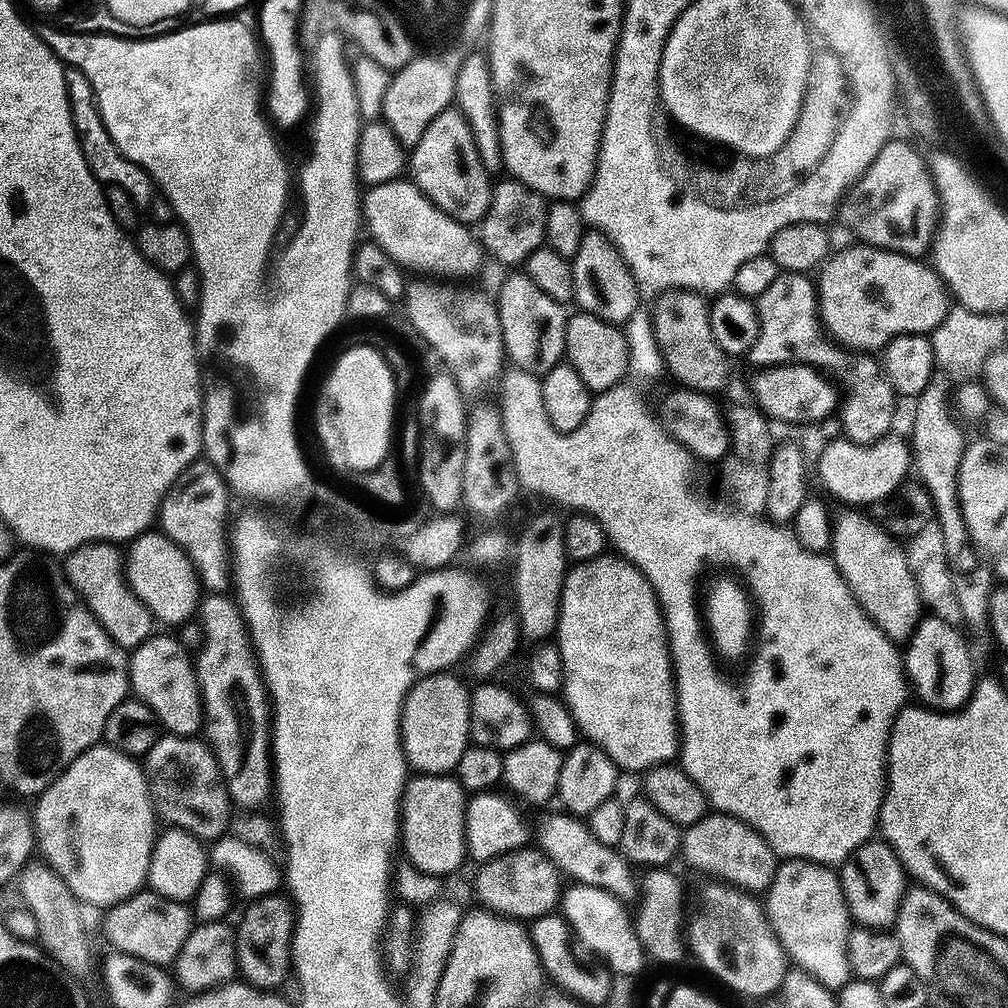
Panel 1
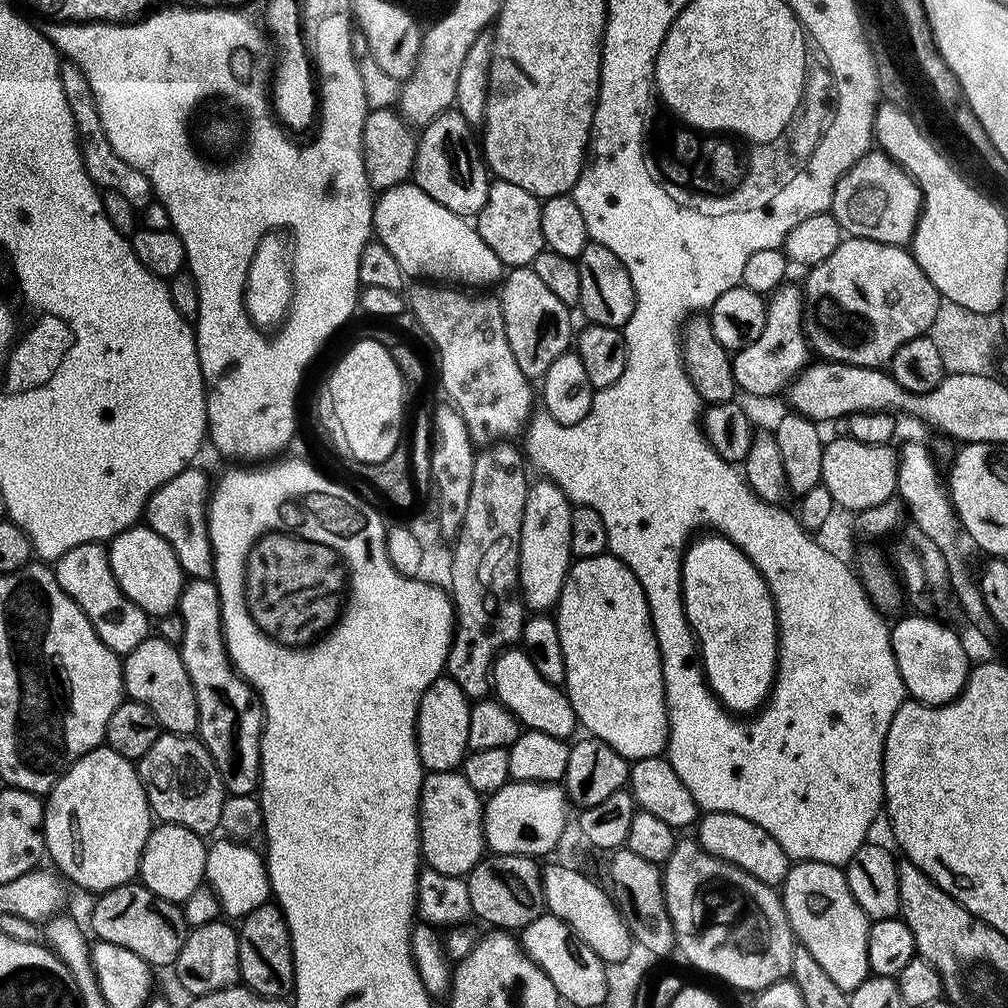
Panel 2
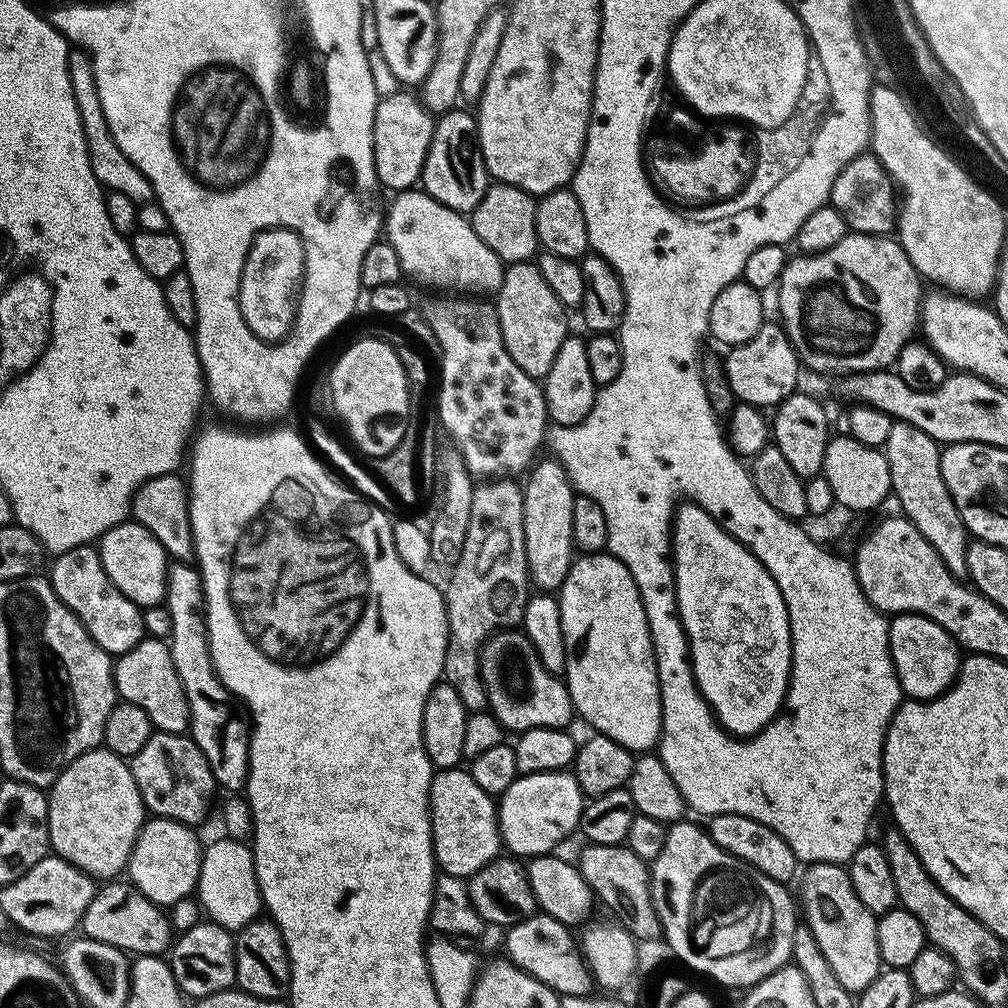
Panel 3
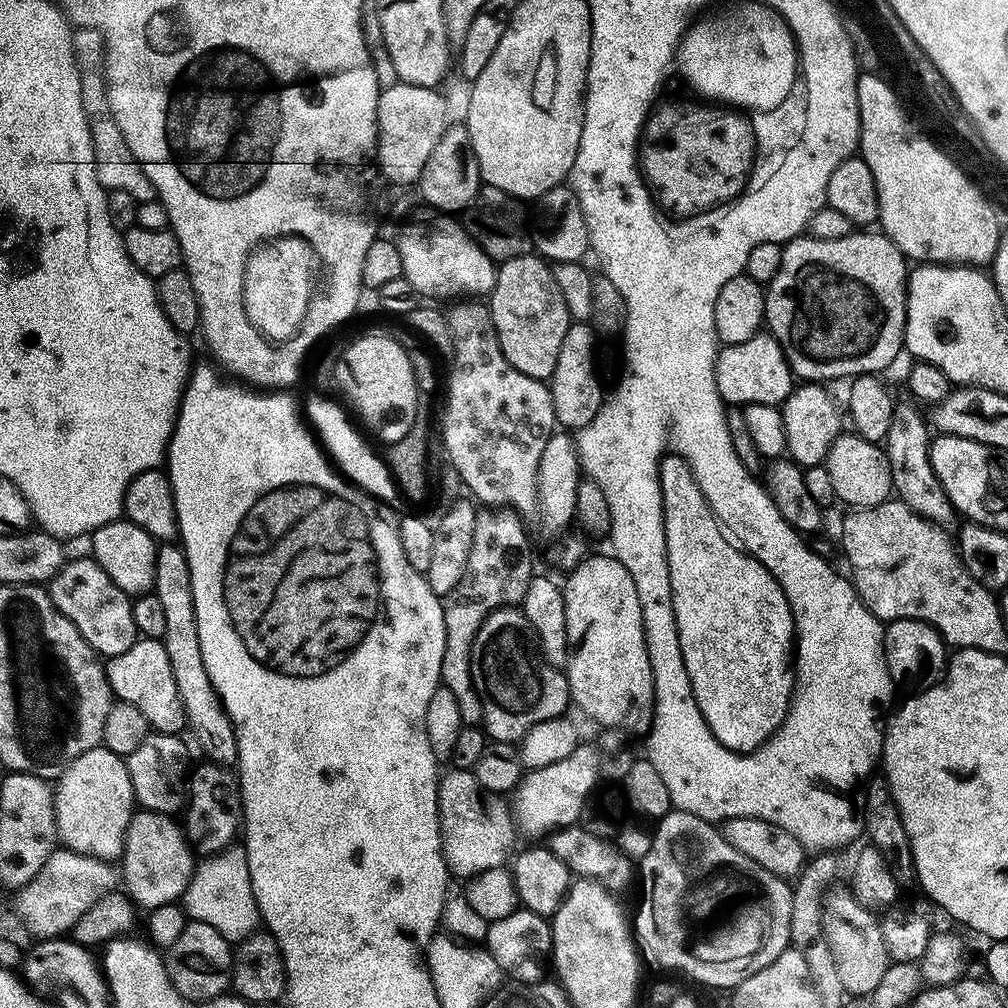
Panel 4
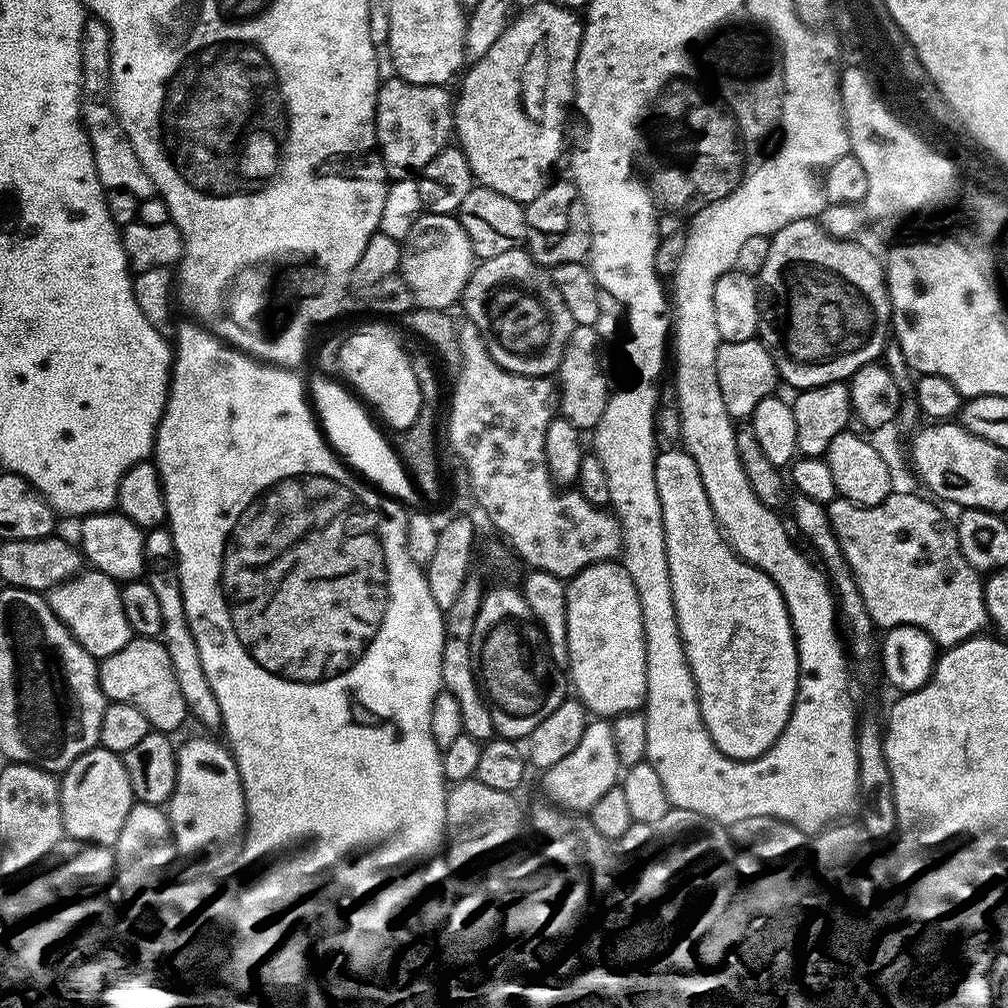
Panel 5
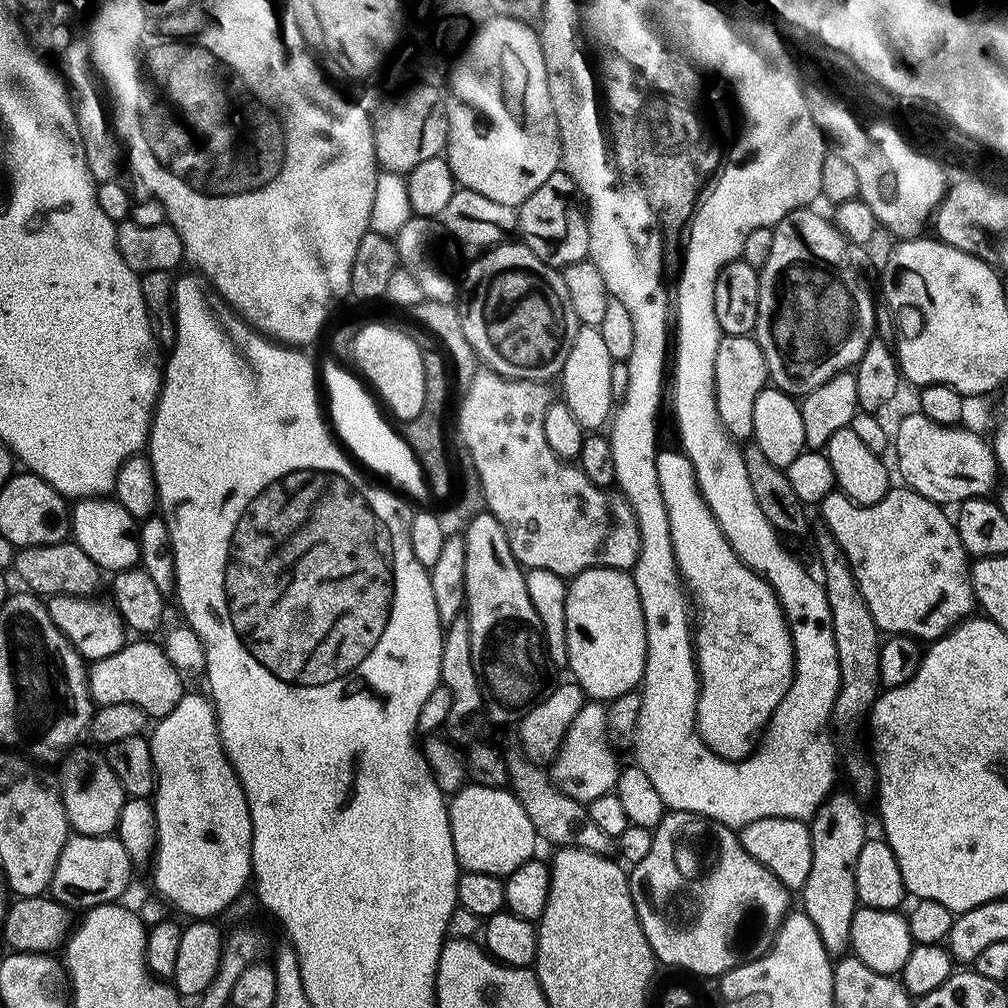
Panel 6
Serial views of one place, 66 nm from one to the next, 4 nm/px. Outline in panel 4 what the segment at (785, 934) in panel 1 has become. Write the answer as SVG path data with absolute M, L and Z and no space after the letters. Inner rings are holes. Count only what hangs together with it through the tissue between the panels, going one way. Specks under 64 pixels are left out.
M836 886L825 895L824 898L824 933L830 942L830 950L834 950L834 960L838 962L838 970L842 973L844 991L849 997L864 996L871 997L875 988L878 986L886 970L890 965L886 942L882 938L882 930L877 913L871 908L862 906L856 901L847 887Z

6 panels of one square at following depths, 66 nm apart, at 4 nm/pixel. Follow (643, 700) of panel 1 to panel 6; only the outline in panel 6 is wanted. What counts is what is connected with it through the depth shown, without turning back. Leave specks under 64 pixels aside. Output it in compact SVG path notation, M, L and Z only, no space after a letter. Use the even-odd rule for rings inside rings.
M591 568L585 572L579 572L571 577L568 584L568 597L566 598L566 646L568 647L568 668L573 672L575 683L584 690L585 697L596 700L608 700L614 702L618 697L627 692L635 692L641 687L644 679L644 667L646 666L646 622L642 614L642 602L638 598L638 586L634 586L634 578L631 571L622 568Z

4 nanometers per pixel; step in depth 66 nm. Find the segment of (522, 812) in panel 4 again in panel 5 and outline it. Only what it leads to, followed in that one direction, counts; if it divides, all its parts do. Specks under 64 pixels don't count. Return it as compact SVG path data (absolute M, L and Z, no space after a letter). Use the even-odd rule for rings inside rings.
M596 718L585 727L582 738L562 762L554 762L554 766L543 769L544 792L549 801L567 808L569 812L587 813L590 806L606 790L617 787L622 776L622 765L618 752L614 750L614 734L612 725L607 719Z

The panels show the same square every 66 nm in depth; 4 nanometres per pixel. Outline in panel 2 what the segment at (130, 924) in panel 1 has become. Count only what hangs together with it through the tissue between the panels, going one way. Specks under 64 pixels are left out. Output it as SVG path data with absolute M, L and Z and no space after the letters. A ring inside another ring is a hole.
M139 882L123 884L109 892L99 893L92 908L92 932L96 940L114 942L114 946L126 946L138 954L153 969L160 970L175 965L188 937L189 926L184 920L183 907L175 900L158 898L147 886Z

